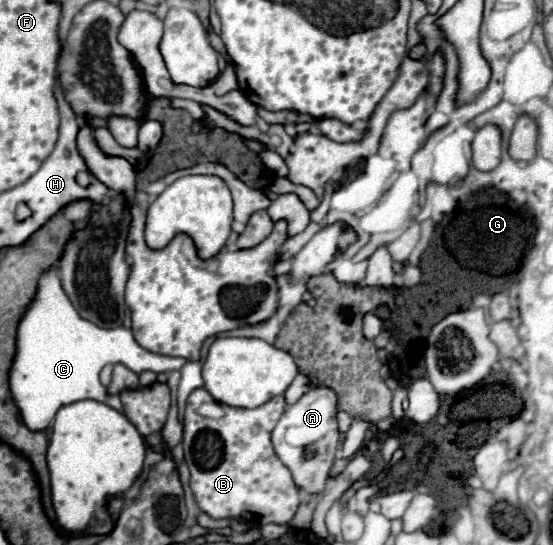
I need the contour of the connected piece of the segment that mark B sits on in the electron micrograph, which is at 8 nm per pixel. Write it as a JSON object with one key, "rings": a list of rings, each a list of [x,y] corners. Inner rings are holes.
{"rings":[[[204,388],[194,390],[188,398],[188,406],[184,414],[184,440],[182,440],[184,460],[190,468],[190,488],[194,492],[198,508],[212,518],[236,518],[236,520],[252,522],[252,528],[264,524],[290,524],[300,504],[300,490],[294,484],[290,470],[274,454],[270,442],[270,432],[286,408],[284,396],[274,396],[266,404],[252,410],[228,406],[226,414],[218,420],[204,418],[198,414],[200,404],[210,400],[212,396]]]}

